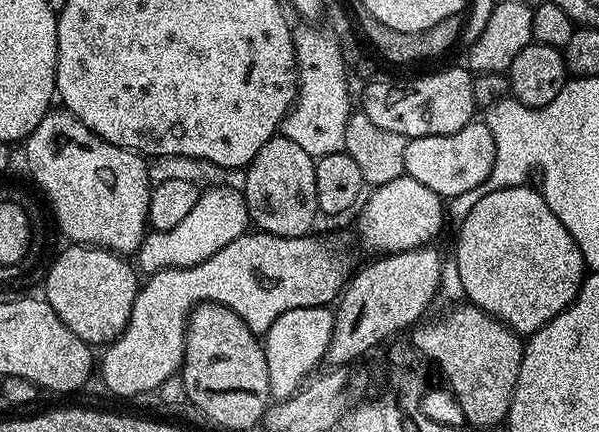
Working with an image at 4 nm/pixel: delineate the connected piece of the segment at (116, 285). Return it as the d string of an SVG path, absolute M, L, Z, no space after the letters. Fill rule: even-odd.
M67 245L52 261L47 271L47 303L86 343L106 345L125 329L141 286L136 268L127 262L114 251L90 245Z

